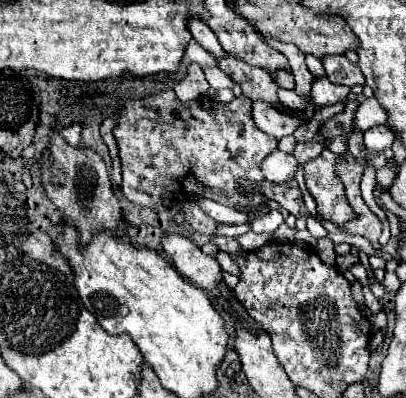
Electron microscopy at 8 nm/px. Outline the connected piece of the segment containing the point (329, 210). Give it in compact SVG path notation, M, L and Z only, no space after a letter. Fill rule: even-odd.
M325 148L319 158L311 160L305 166L305 184L317 202L319 216L329 222L345 224L347 220L355 218L357 214L347 204L343 182L335 174L337 160L339 160L339 156Z

